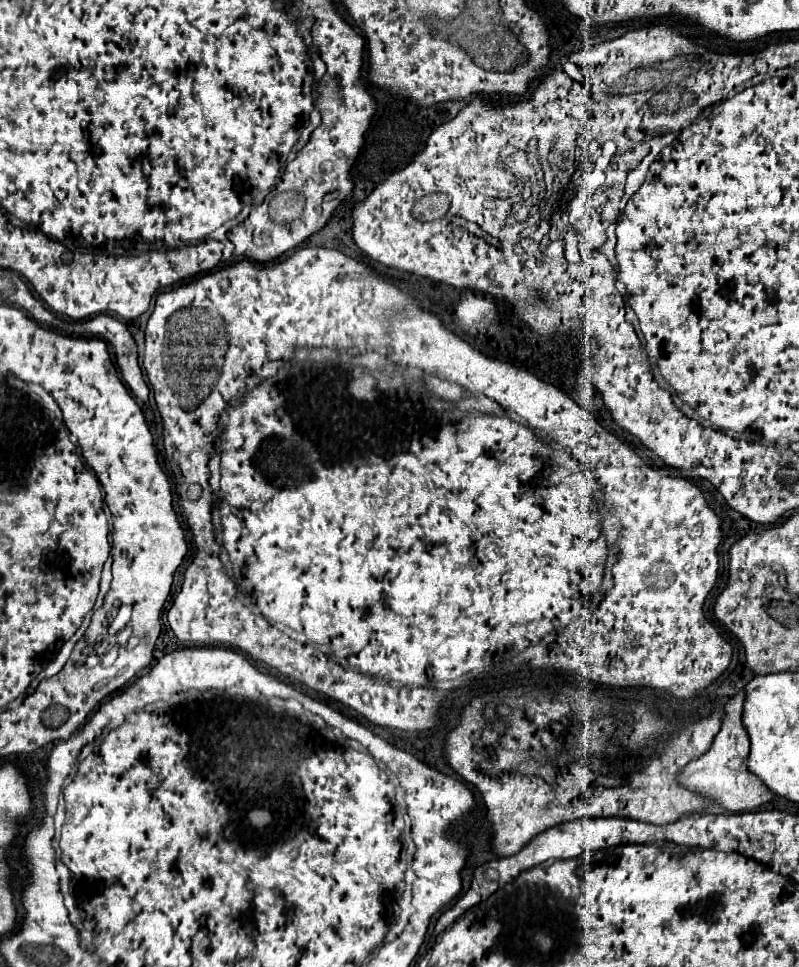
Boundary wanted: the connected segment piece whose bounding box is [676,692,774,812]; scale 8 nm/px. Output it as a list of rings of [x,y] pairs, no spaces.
[[[738,692],[728,700],[724,706],[724,718],[722,718],[722,728],[716,734],[710,750],[702,754],[700,758],[692,760],[678,772],[676,782],[682,788],[688,788],[694,794],[700,794],[702,798],[730,810],[730,812],[746,812],[754,810],[766,802],[772,800],[772,792],[746,768],[748,760],[748,750],[750,750],[750,740],[748,732],[742,726],[742,706],[744,706],[744,692]]]

